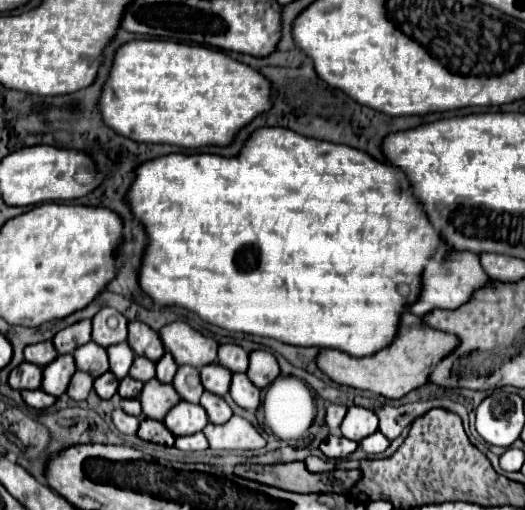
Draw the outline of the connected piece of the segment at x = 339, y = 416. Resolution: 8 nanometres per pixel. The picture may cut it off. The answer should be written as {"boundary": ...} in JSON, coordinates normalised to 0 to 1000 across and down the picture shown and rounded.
{"boundary":[[[625,794],[625,802],[621,802],[621,829],[629,837],[629,849],[648,853],[648,829],[651,829],[659,806],[663,806],[663,798],[655,798],[655,794]]]}

